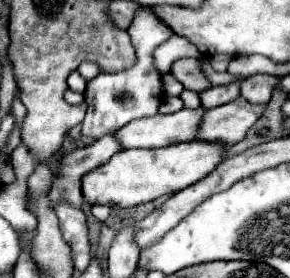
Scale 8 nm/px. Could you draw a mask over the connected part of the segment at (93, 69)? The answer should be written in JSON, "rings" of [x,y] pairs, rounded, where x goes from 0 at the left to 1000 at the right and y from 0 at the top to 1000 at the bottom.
{"rings":[[[290,219],[290,227],[269,241],[269,255],[276,255],[276,270],[283,270],[297,291],[310,291],[310,284],[324,284],[324,277],[345,263],[345,241],[338,241],[331,227],[317,227],[317,219]]]}

